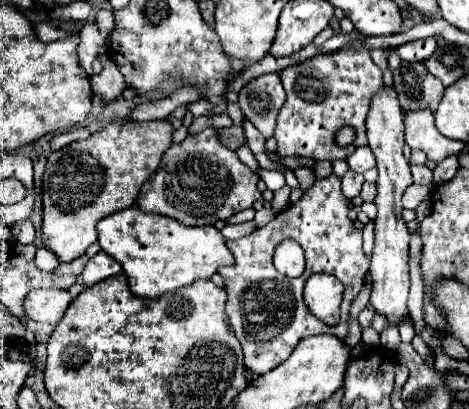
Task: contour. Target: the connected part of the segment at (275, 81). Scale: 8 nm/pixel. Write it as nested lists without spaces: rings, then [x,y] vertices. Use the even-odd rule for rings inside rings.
[[[264,74],[240,90],[238,104],[244,112],[244,118],[250,120],[266,138],[272,138],[284,98],[286,94],[278,74]]]

